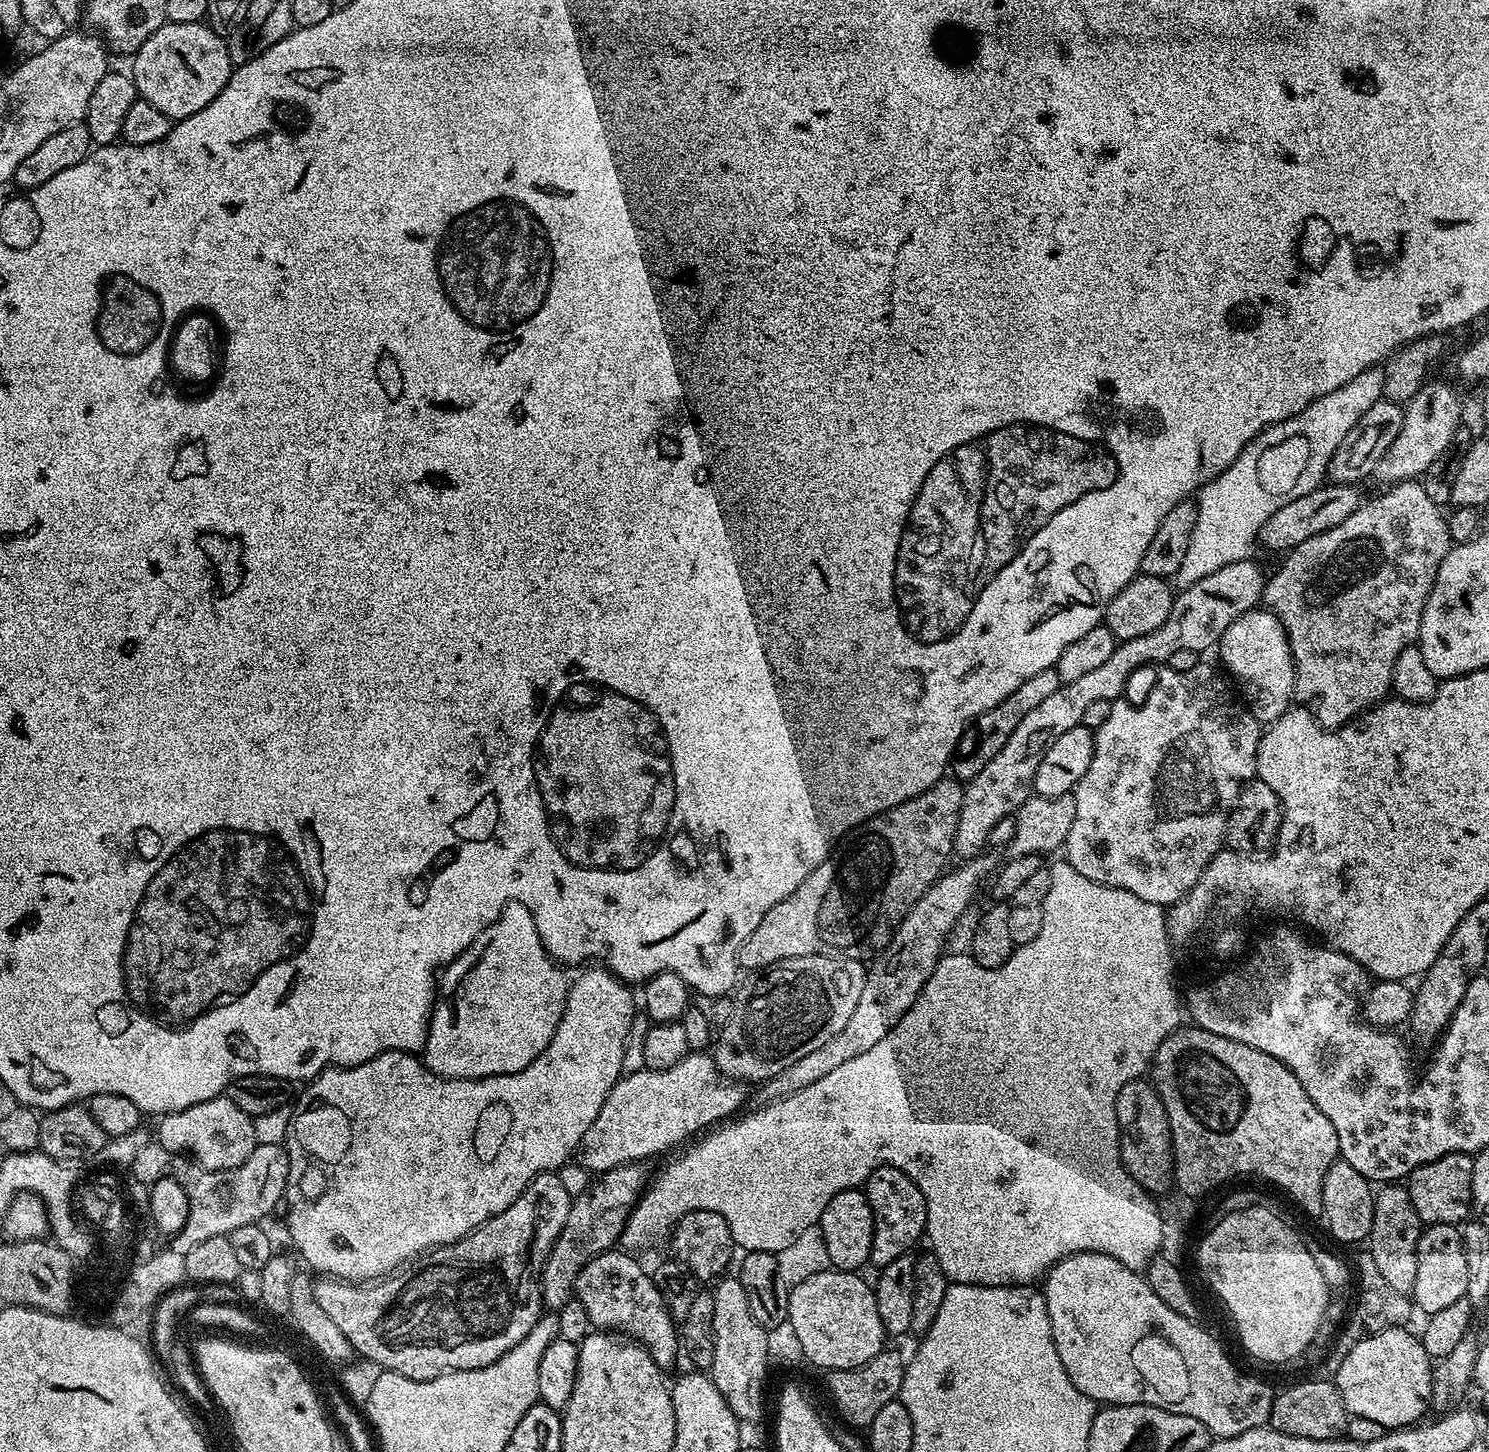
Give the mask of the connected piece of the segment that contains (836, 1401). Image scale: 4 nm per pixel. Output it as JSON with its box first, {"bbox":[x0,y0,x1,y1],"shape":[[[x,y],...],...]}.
{"bbox":[827,1346,906,1430],"shape":[[[892,1346],[885,1347],[884,1351],[874,1354],[870,1362],[857,1368],[838,1368],[827,1373],[828,1392],[832,1395],[832,1404],[836,1412],[852,1428],[867,1430],[874,1422],[874,1417],[886,1402],[897,1399],[902,1386],[906,1356],[895,1352]]]}

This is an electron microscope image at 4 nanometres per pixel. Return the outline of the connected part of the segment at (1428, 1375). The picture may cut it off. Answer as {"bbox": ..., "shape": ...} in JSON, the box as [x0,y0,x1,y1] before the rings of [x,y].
{"bbox":[1334,1327,1433,1429],"shape":[[[1407,1327],[1387,1328],[1354,1346],[1350,1354],[1342,1361],[1342,1366],[1338,1370],[1334,1381],[1336,1388],[1340,1392],[1340,1397],[1344,1399],[1346,1410],[1354,1416],[1370,1418],[1373,1422],[1378,1422],[1386,1429],[1407,1428],[1415,1425],[1421,1419],[1424,1412],[1424,1404],[1432,1398],[1432,1369],[1433,1361],[1426,1354],[1424,1341],[1419,1335],[1411,1336]]]}

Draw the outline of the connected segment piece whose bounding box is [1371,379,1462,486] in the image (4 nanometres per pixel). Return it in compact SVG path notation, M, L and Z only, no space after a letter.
M1433 379L1420 389L1415 398L1404 408L1404 425L1394 440L1394 446L1386 450L1378 466L1371 474L1380 486L1401 484L1404 480L1423 477L1433 467L1432 464L1448 447L1453 447L1456 432L1462 427L1460 420L1460 396L1448 384Z

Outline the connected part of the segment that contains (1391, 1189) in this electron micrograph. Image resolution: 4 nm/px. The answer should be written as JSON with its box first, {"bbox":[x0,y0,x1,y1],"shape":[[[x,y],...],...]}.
{"bbox":[1366,1182,1422,1293],"shape":[[[1388,1182],[1384,1188],[1375,1193],[1372,1205],[1374,1218],[1372,1229],[1366,1241],[1367,1251],[1374,1258],[1374,1266],[1378,1266],[1382,1278],[1393,1290],[1411,1293],[1414,1290],[1414,1277],[1418,1274],[1418,1242],[1422,1225],[1414,1210],[1414,1202],[1410,1202],[1407,1187],[1396,1182]]]}

